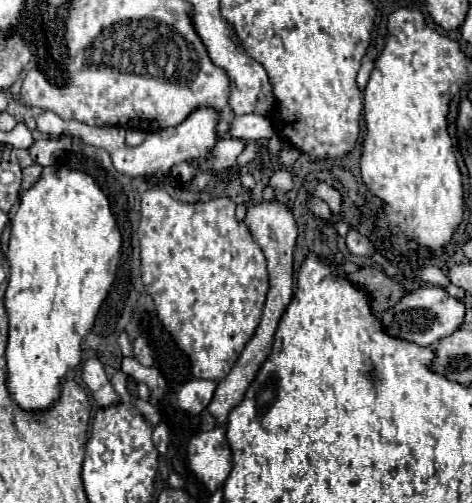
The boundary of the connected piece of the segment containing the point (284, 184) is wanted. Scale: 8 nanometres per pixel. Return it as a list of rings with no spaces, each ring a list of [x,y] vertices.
[[[281,168],[270,178],[269,185],[275,190],[290,191],[293,188],[292,176],[288,170]]]

